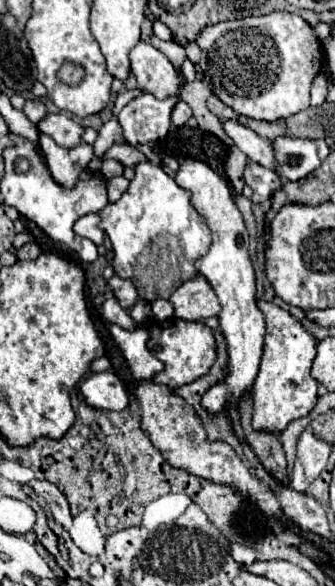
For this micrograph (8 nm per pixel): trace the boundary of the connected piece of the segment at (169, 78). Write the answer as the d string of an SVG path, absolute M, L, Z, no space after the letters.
M139 42L131 50L131 72L135 74L139 88L151 92L155 98L163 100L179 92L179 74L169 58L149 42Z

